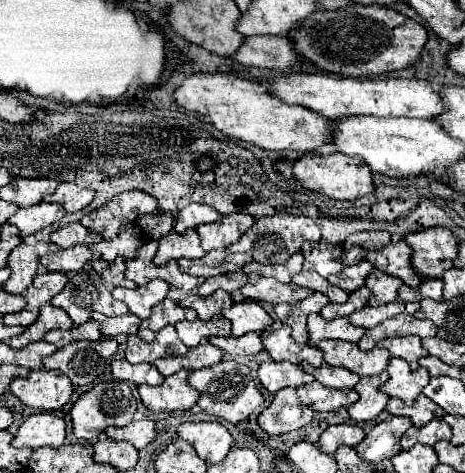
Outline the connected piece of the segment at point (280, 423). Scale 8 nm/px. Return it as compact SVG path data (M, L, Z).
M283 388L273 396L273 402L259 414L259 426L267 432L267 434L285 434L297 428L303 428L305 424L309 424L315 416L313 410L309 410L311 406L305 406L299 402L297 398L297 388Z

